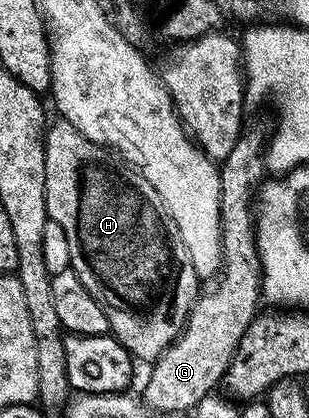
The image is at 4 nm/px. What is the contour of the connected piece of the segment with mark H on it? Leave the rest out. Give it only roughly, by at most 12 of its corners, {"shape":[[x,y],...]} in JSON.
{"shape":[[68,121],[46,209],[135,361],[177,340],[200,279],[151,182]]}

